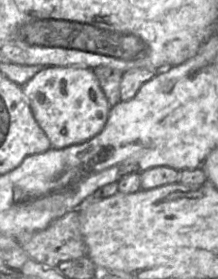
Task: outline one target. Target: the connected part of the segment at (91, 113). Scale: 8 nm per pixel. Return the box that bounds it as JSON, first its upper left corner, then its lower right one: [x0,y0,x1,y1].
[23,66,111,149]

